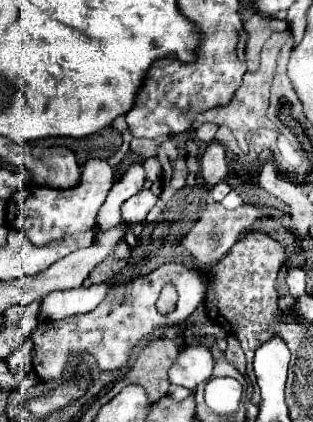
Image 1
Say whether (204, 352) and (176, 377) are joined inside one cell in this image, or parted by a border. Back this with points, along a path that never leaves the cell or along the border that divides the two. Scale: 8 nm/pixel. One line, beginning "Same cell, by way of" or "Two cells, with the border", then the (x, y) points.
Same cell, by way of (182, 374)

